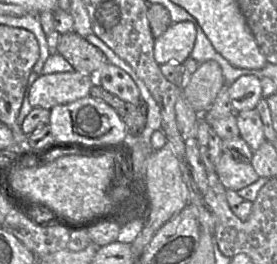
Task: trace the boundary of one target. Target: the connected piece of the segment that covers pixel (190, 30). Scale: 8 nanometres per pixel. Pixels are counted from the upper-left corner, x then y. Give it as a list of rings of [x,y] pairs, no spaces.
[[[189,21],[172,23],[154,42],[154,58],[159,65],[183,64],[196,40],[196,29]]]

